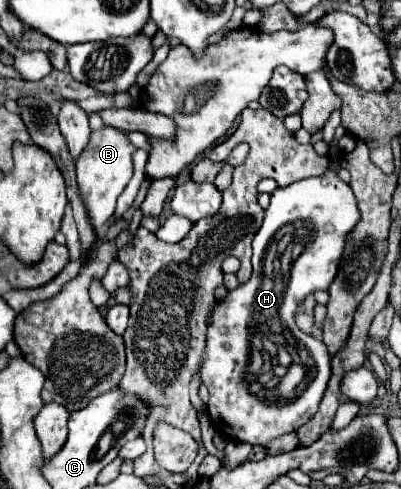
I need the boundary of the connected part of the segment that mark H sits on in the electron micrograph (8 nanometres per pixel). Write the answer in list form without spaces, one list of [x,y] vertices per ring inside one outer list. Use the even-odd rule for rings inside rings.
[[[328,168],[324,176],[304,178],[286,188],[276,188],[270,194],[270,206],[252,242],[252,278],[228,292],[216,306],[212,324],[208,326],[200,374],[210,394],[208,414],[212,426],[224,438],[264,446],[282,434],[298,430],[298,426],[304,426],[318,412],[318,404],[330,380],[330,354],[320,338],[304,334],[296,326],[294,312],[306,294],[328,290],[344,252],[346,232],[352,232],[358,220],[360,208],[356,196],[352,188],[338,178],[334,168]],[[262,322],[282,322],[284,336],[292,336],[288,340],[296,342],[296,356],[302,356],[306,370],[302,394],[284,406],[276,402],[276,396],[272,400],[252,394],[244,382],[250,364],[250,340],[254,328]]]

